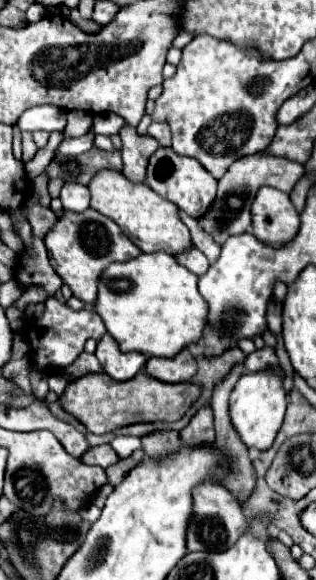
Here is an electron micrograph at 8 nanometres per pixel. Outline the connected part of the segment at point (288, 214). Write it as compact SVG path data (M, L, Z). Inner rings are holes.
M263 186L251 204L253 234L271 246L283 246L299 230L299 212L281 190Z

